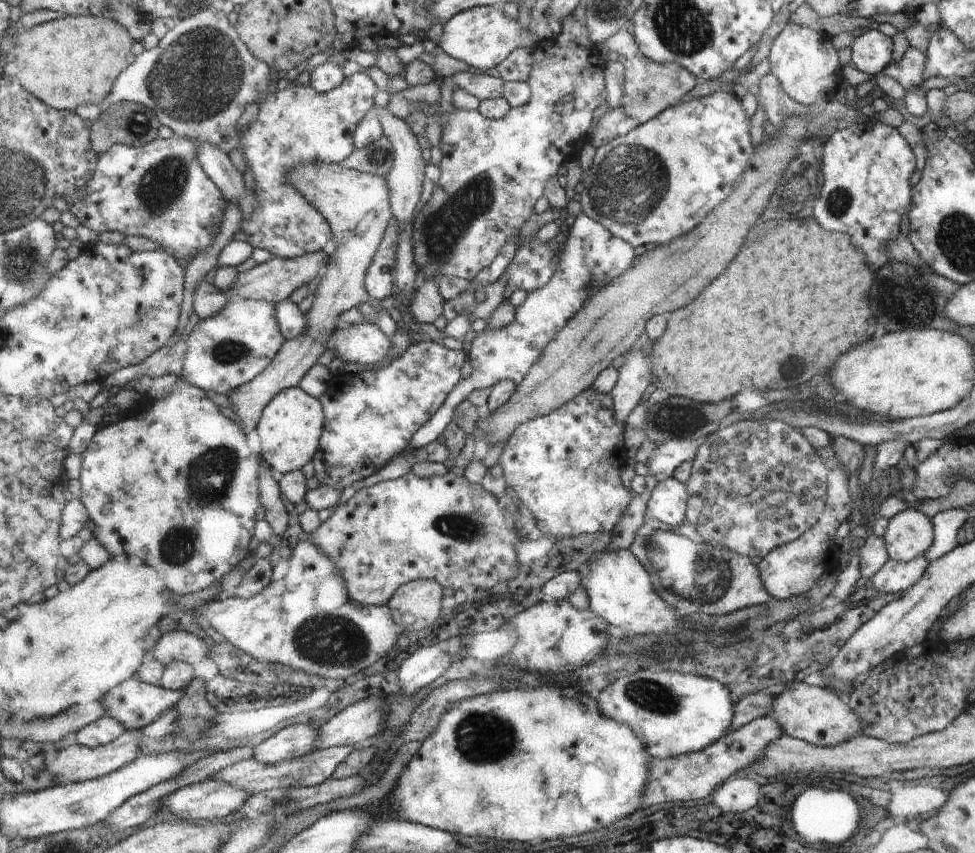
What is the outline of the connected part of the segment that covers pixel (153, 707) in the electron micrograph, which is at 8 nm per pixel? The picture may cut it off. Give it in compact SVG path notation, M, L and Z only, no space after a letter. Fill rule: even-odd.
M140 678L125 680L116 689L112 689L102 698L108 714L117 718L130 731L140 731L151 722L157 721L170 708L176 708L185 697L186 690L175 691L161 685L153 685Z

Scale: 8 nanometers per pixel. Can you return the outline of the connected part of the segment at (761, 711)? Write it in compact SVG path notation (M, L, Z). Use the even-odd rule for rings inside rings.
M760 691L737 699L734 702L736 712L733 714L730 731L738 730L738 728L748 724L751 720L768 715L773 698L774 696Z

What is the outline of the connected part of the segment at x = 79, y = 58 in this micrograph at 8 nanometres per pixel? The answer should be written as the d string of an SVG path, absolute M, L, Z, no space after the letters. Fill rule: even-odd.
M68 15L65 19L50 21L29 30L16 46L15 63L20 68L18 76L26 90L30 90L48 106L65 111L77 111L80 105L106 103L114 85L125 70L137 61L134 54L133 34L116 19L96 15Z

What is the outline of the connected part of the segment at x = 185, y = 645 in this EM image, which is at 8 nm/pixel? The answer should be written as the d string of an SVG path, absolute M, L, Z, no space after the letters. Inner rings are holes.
M170 631L163 635L150 657L167 667L176 661L198 664L210 656L208 642L187 631Z

